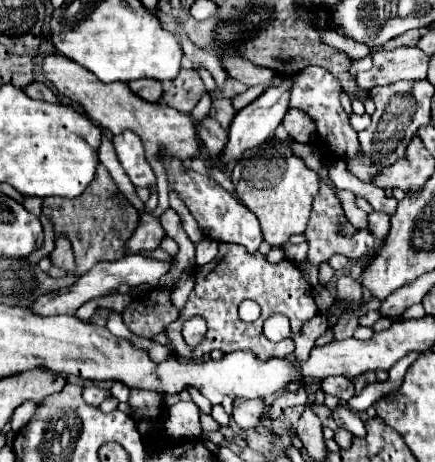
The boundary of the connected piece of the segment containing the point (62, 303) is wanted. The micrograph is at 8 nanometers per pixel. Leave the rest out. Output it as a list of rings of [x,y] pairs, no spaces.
[[[127,254],[127,258],[115,260],[115,262],[99,262],[95,264],[85,276],[79,278],[79,282],[75,282],[73,286],[61,290],[61,292],[51,292],[51,294],[43,294],[33,306],[31,310],[41,314],[41,316],[53,316],[53,314],[75,314],[79,306],[83,306],[85,302],[105,296],[111,290],[117,290],[119,284],[129,284],[129,286],[139,286],[139,284],[149,284],[149,286],[157,286],[159,278],[163,274],[167,274],[171,268],[169,262],[161,262],[143,254]]]

